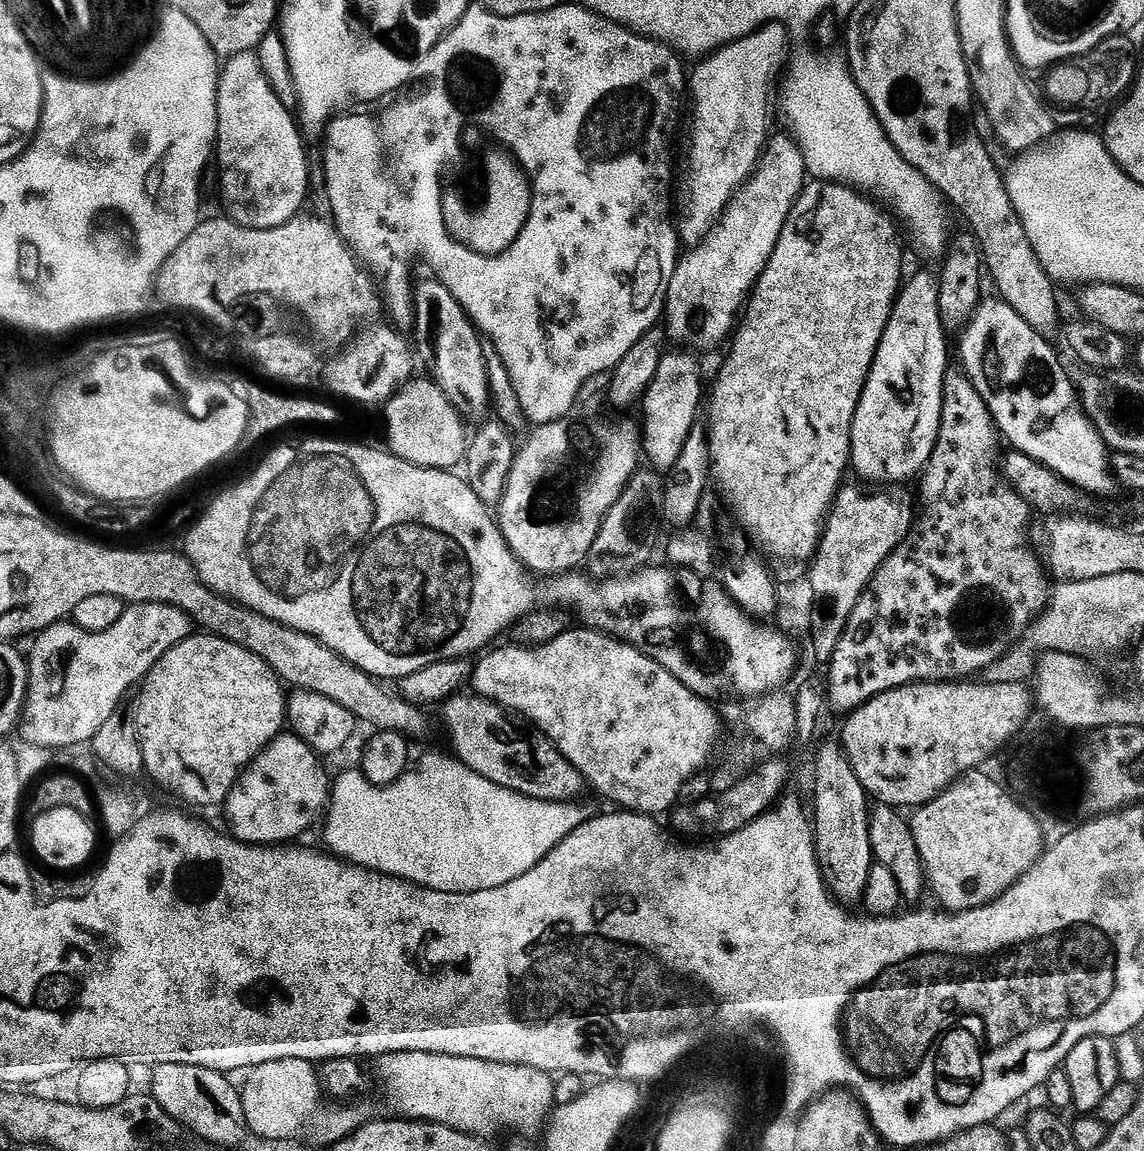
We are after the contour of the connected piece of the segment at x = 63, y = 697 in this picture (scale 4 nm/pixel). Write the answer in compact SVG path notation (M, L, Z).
M146 602L128 604L122 618L105 632L87 632L74 622L61 622L50 626L31 641L32 653L27 653L28 697L24 699L24 715L18 730L36 740L36 744L61 744L64 750L71 750L75 744L87 745L102 729L106 720L117 715L120 703L128 687L139 685L148 672L160 661L162 654L187 636L193 635L194 621L187 612L173 604Z

